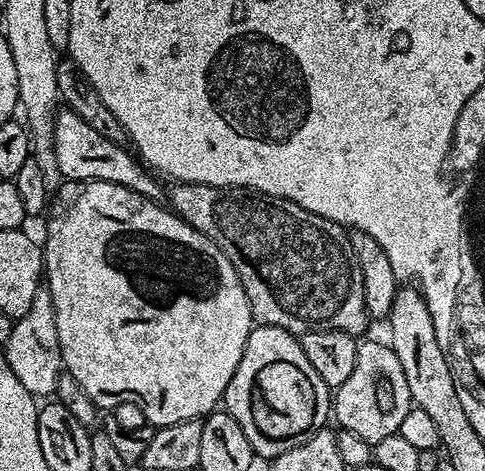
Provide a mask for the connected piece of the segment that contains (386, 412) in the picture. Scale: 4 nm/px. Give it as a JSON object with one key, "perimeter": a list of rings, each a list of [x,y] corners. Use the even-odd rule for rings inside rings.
{"perimeter":[[[362,339],[357,346],[357,353],[355,354],[355,367],[352,368],[351,374],[347,377],[347,382],[343,382],[343,386],[339,386],[332,393],[331,396],[331,416],[335,421],[338,420],[338,425],[341,428],[346,428],[347,430],[352,430],[354,434],[359,434],[359,438],[363,438],[368,442],[368,444],[375,445],[379,442],[383,442],[383,438],[387,438],[388,436],[396,436],[401,431],[401,427],[403,426],[403,418],[407,418],[407,414],[409,413],[410,407],[413,404],[413,399],[411,398],[411,390],[407,390],[407,378],[403,374],[403,365],[399,363],[399,358],[395,358],[395,354],[393,353],[392,347],[388,343],[382,342],[380,344],[377,340],[365,340]]]}

